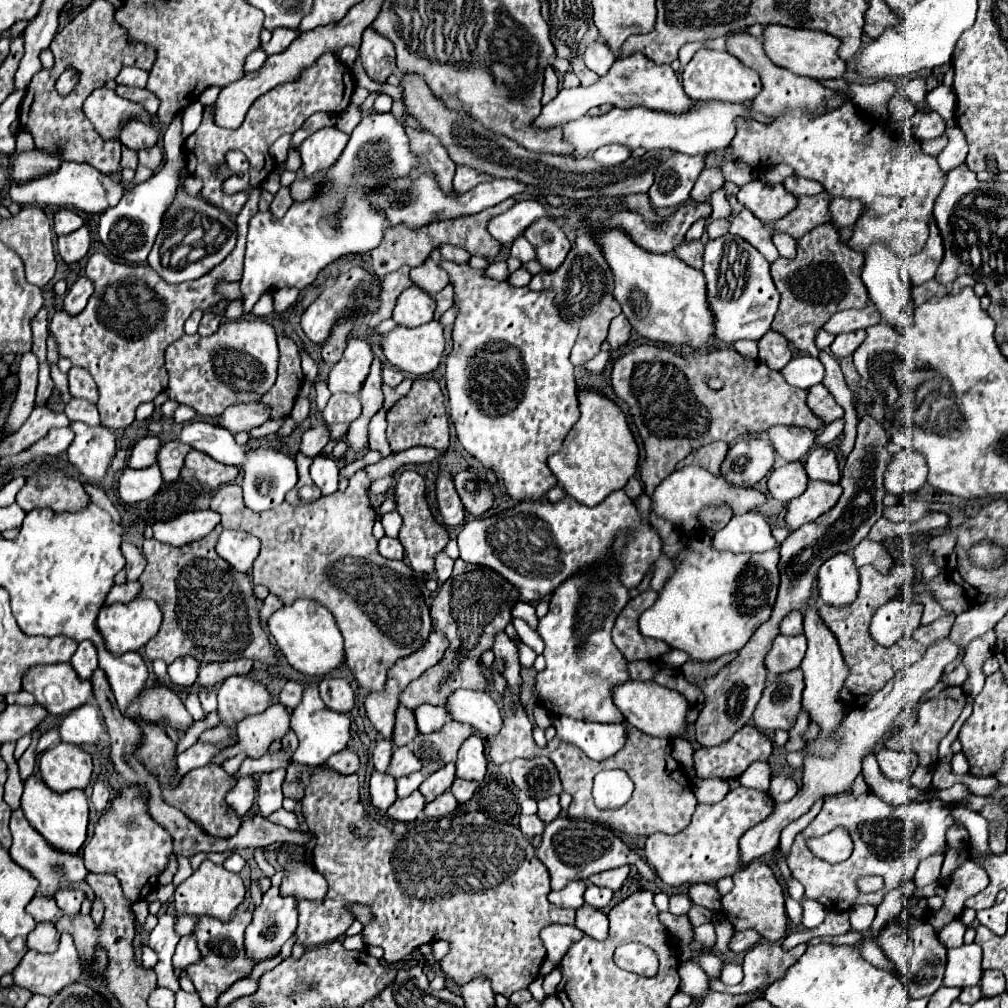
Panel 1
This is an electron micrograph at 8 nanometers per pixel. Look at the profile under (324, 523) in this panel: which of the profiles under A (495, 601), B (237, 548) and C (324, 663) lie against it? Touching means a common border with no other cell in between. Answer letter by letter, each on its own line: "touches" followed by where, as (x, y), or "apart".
A: touches (430, 617)
B: touches (252, 535)
C: touches (332, 615)

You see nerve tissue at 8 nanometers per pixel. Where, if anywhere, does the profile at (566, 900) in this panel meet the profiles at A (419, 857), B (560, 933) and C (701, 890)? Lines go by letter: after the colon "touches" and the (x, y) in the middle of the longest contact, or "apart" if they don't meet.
A: touches (557, 905)
B: apart
C: apart

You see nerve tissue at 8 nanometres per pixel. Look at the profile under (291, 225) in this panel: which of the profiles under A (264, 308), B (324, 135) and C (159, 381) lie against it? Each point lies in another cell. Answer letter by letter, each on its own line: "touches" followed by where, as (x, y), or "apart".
A: touches (256, 301)
B: touches (340, 154)
C: touches (245, 246)

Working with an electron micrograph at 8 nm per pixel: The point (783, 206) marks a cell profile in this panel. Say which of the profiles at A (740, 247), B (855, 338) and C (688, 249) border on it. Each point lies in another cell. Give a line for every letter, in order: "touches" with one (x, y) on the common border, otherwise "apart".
A: apart
B: apart
C: apart

